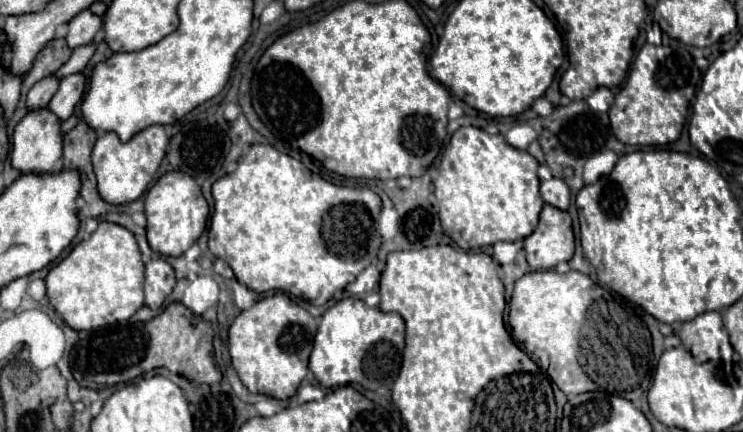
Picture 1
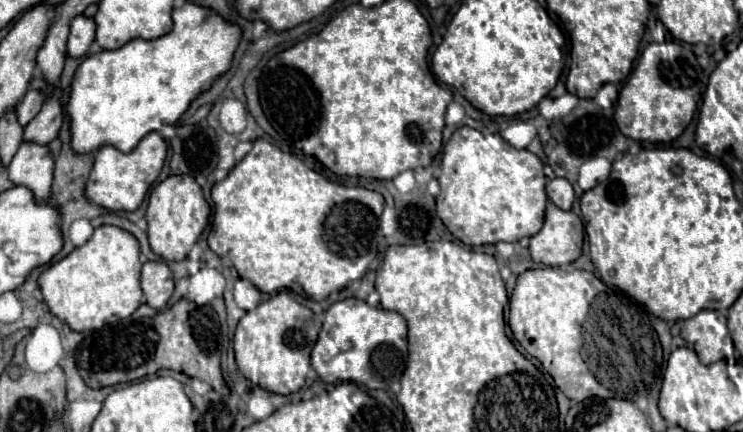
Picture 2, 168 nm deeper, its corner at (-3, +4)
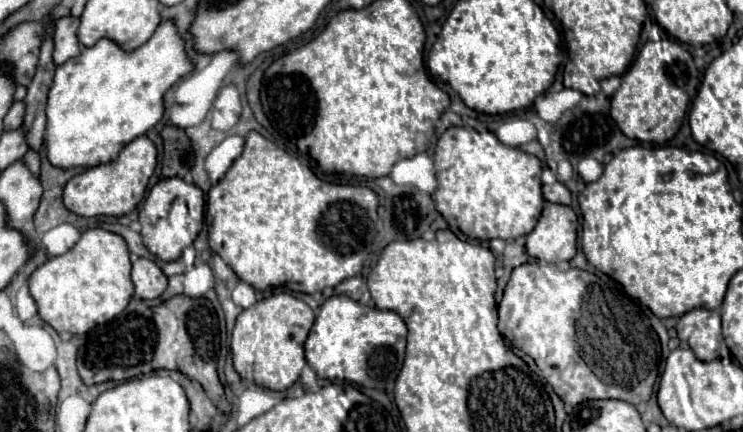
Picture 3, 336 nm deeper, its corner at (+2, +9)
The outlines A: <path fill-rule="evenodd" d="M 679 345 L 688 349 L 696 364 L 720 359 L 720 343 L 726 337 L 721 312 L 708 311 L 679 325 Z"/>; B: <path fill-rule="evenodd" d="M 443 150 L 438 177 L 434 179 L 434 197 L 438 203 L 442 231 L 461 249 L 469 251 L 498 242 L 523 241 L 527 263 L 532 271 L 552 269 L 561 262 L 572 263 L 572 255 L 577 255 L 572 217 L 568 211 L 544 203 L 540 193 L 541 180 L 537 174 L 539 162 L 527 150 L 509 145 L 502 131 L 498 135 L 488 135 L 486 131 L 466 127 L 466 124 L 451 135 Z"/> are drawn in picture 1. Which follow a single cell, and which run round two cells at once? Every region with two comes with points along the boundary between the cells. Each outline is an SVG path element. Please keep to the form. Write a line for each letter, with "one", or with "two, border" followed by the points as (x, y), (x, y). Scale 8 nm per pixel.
A: one
B: two, border (544, 203), (536, 226), (522, 240)

